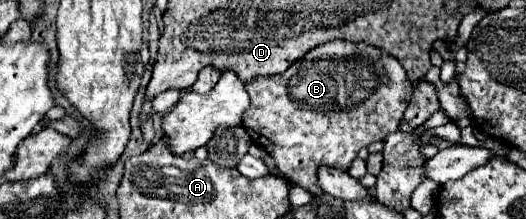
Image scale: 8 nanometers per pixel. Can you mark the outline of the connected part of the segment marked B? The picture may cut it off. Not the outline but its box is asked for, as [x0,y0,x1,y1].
[242,39,414,197]

